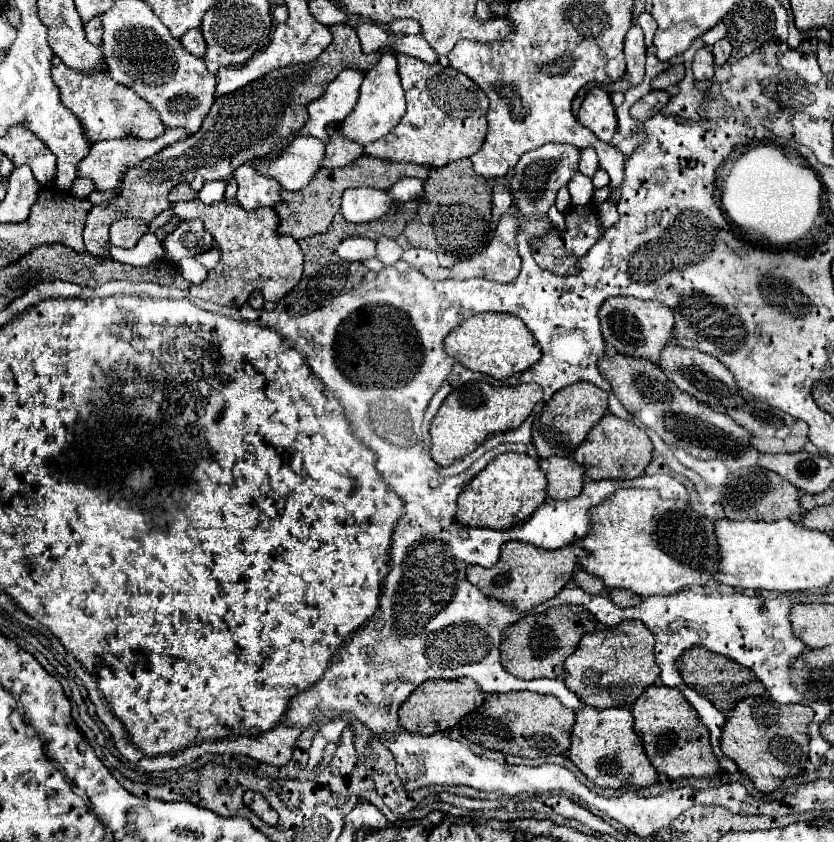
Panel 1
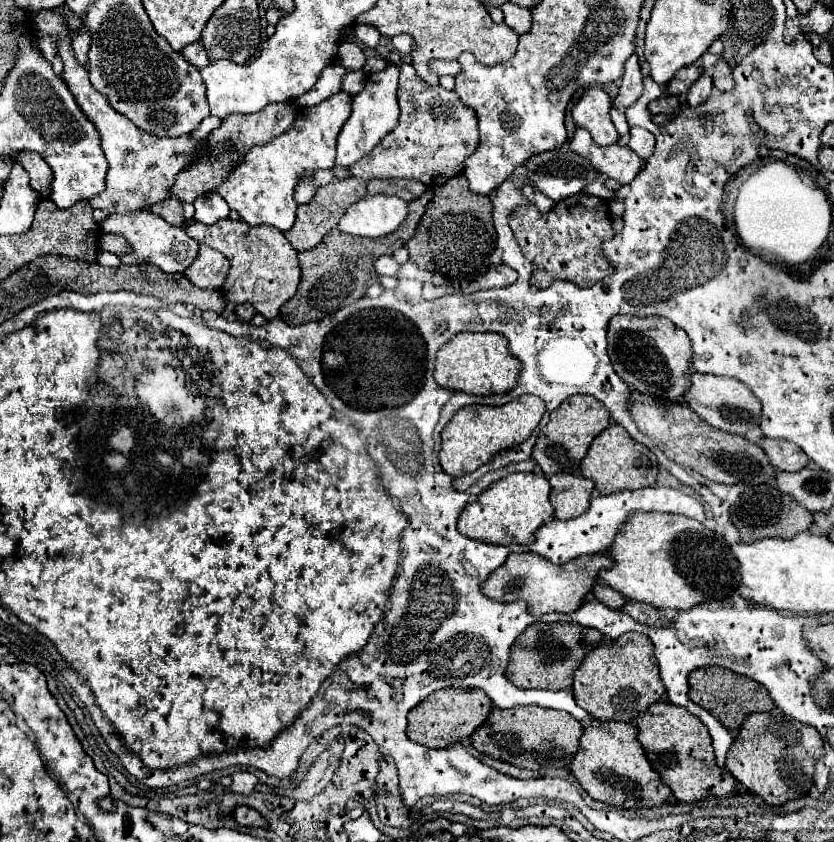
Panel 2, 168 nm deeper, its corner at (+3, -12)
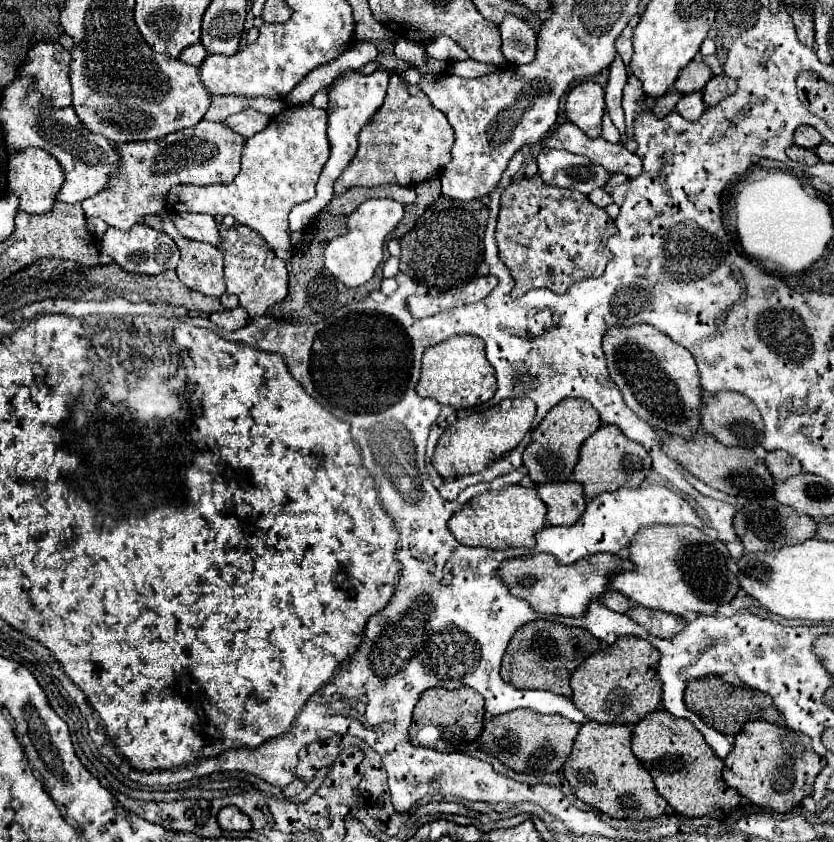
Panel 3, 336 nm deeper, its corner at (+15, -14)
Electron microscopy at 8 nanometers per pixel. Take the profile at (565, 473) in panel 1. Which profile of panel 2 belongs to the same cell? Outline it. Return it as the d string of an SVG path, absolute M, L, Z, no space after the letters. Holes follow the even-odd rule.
M554 474L548 482L552 486L550 500L558 520L576 518L590 508L590 494L594 490L592 480L572 474Z

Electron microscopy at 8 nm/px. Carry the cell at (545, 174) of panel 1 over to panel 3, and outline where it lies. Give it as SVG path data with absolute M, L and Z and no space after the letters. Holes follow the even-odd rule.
M544 148L536 160L538 176L546 186L570 188L582 194L590 194L594 188L602 188L610 178L610 172L606 172L602 166L566 150Z

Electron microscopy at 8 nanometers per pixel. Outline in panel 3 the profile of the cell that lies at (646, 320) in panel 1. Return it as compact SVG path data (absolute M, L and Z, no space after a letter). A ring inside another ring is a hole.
M648 324L630 328L612 326L604 334L604 356L608 362L610 378L620 388L624 402L650 426L682 438L692 436L700 428L698 408L702 388L698 368L692 354L672 342L666 334Z

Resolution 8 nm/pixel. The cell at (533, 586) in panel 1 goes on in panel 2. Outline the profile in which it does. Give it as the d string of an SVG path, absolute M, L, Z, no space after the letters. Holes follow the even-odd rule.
M532 552L510 554L508 560L488 576L488 580L482 586L482 592L488 594L488 598L500 600L500 602L524 600L532 610L532 616L542 616L548 612L570 614L570 612L576 612L584 602L584 598L592 592L598 580L598 572L612 566L614 566L614 560L606 554L582 556L562 566L552 564L544 556L532 554Z

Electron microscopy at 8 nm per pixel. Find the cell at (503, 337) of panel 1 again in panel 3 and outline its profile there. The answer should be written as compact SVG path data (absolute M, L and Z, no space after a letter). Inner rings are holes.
M452 336L442 344L428 348L422 358L422 376L416 384L416 392L454 408L468 408L490 400L496 392L496 376L486 360L484 348L484 342L474 336Z

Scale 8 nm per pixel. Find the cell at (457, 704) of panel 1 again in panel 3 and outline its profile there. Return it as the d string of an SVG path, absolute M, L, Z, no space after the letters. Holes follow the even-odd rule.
M430 688L422 692L410 726L410 742L414 746L424 746L440 752L462 752L466 746L482 732L484 722L484 698L470 688L446 690Z

